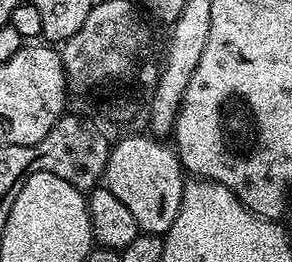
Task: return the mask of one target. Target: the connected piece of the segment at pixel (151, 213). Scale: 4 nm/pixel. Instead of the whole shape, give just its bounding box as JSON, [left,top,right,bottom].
[103,136,187,235]

